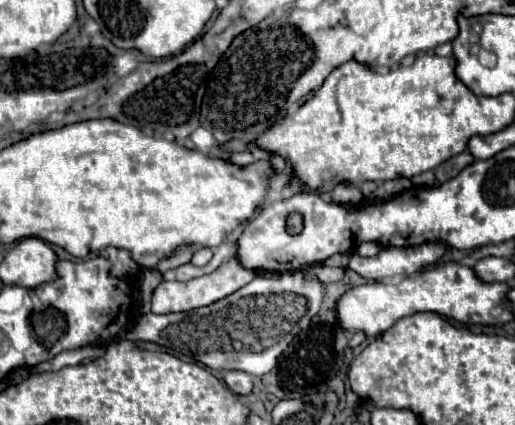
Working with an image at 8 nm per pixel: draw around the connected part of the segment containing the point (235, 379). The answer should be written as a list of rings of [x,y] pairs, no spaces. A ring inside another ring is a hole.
[[[238,370],[222,372],[222,378],[236,396],[248,396],[252,392],[252,376],[246,372],[238,372]]]

